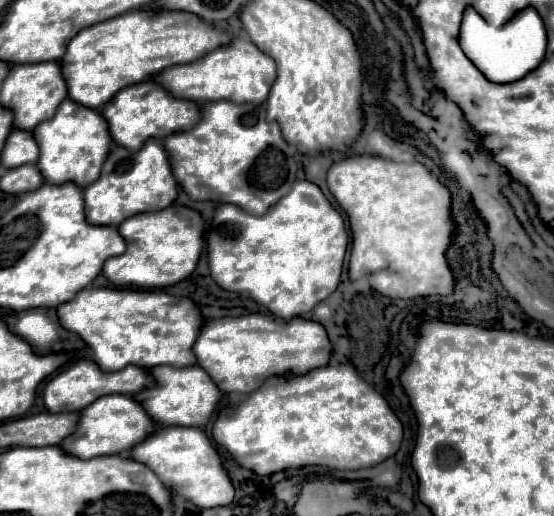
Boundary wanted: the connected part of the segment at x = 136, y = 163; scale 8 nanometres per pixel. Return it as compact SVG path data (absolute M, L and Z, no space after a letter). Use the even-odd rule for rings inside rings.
M148 140L138 152L130 152L122 146L114 146L102 168L100 178L84 188L86 218L90 224L118 226L126 216L138 212L160 212L168 208L178 196L178 184L172 176L170 158L162 142Z

